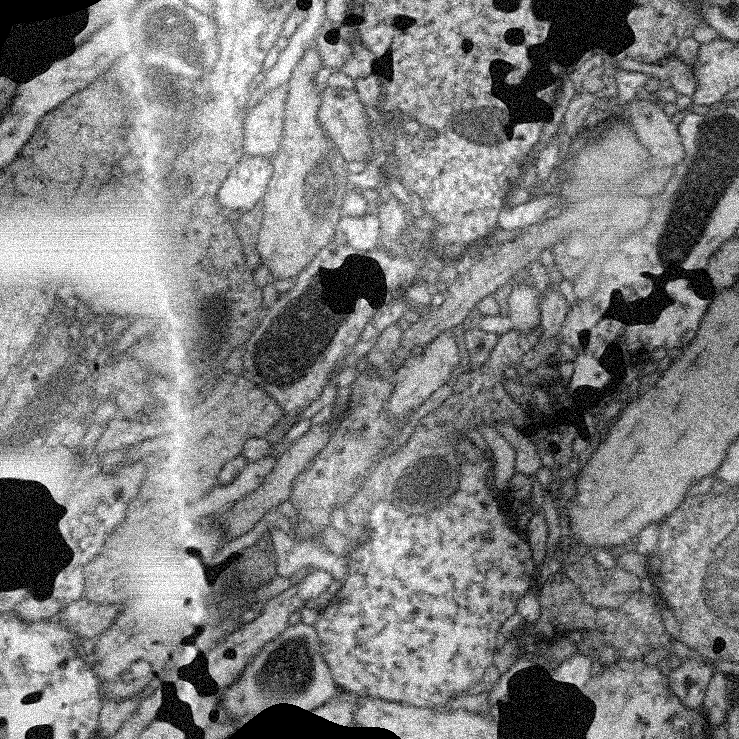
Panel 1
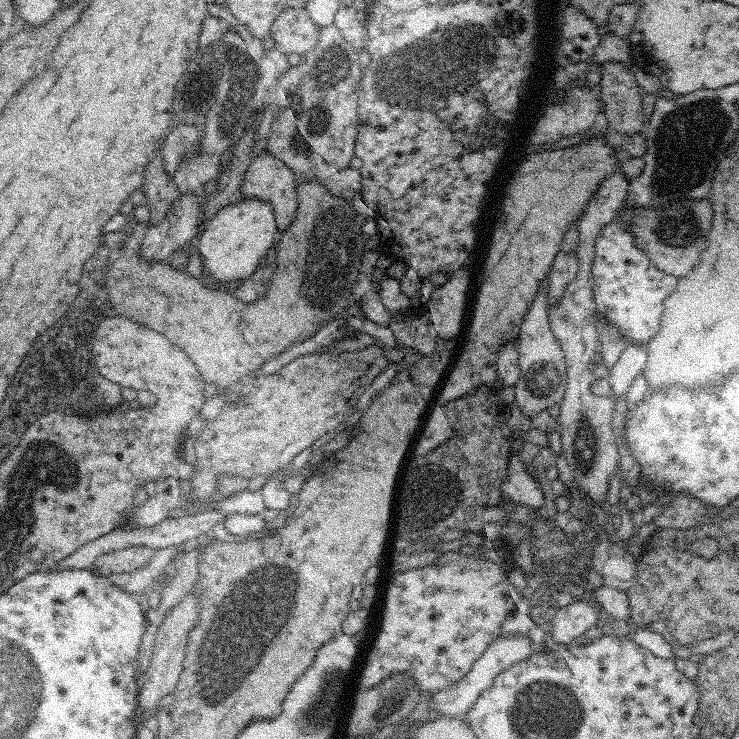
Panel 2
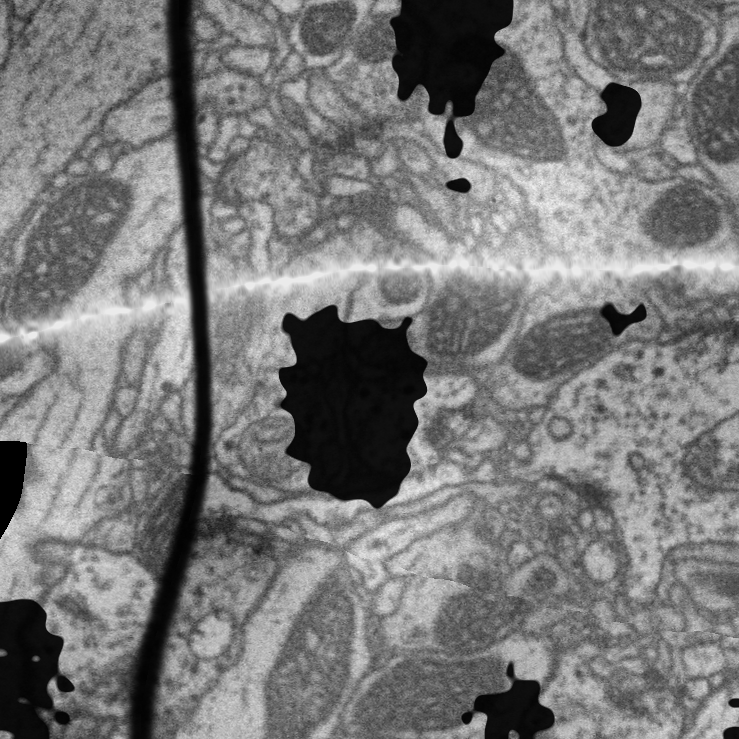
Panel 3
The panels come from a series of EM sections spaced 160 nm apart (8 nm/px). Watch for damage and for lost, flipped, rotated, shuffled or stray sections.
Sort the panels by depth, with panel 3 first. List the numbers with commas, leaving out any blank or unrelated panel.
3, 2, 1

